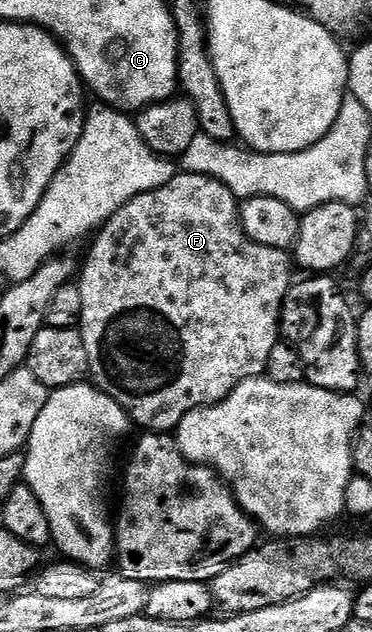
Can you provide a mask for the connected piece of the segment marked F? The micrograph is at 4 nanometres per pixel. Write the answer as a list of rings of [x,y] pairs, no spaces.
[[[178,174],[170,182],[166,182],[166,186],[130,198],[130,202],[118,209],[104,223],[104,227],[95,233],[92,242],[92,249],[89,250],[84,264],[82,260],[82,267],[78,272],[78,283],[82,290],[82,314],[78,327],[82,342],[86,342],[88,370],[96,387],[118,401],[139,427],[141,424],[141,429],[171,433],[180,425],[182,418],[190,414],[190,410],[203,408],[205,404],[217,404],[230,395],[243,380],[267,373],[270,350],[274,350],[274,346],[282,340],[280,312],[284,309],[288,289],[294,283],[294,264],[285,249],[262,246],[246,235],[240,221],[238,197],[225,184],[203,174]]]

